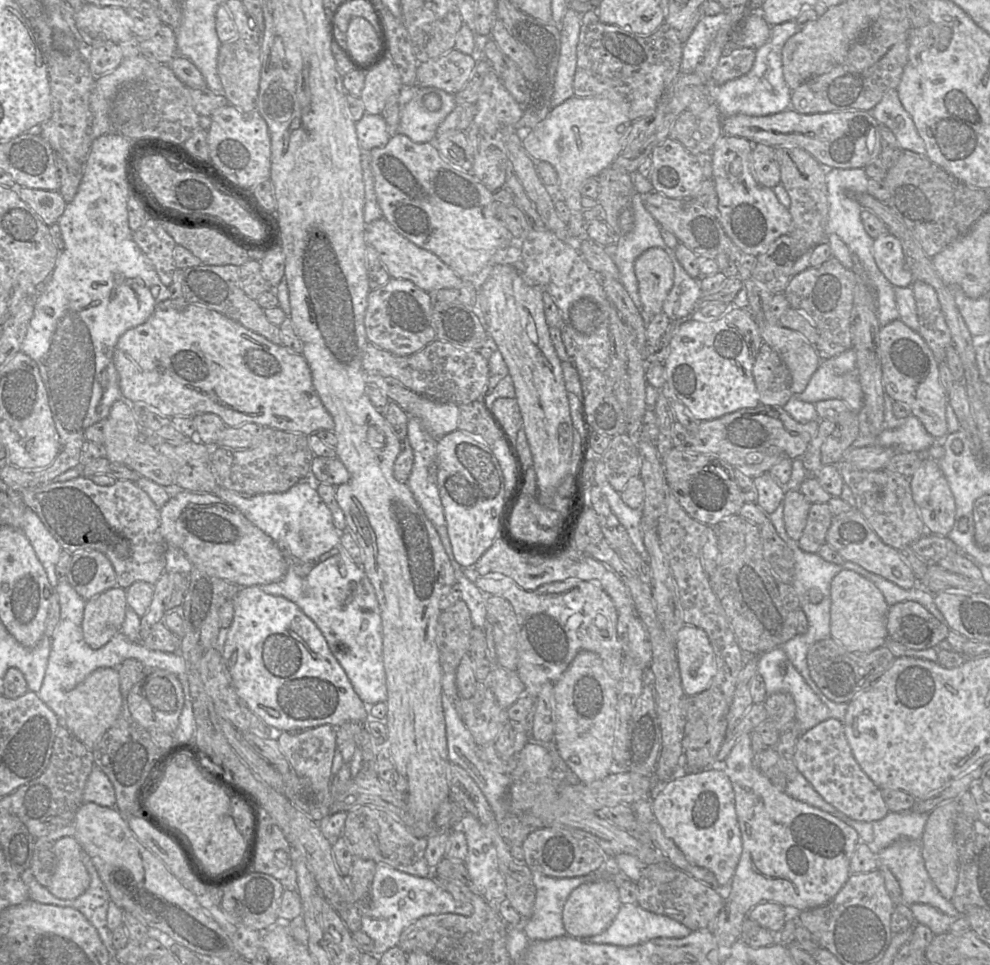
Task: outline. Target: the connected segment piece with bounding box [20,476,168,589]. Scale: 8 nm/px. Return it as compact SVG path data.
M81 476L22 490L20 494L27 508L36 513L64 551L69 554L81 550L96 550L103 553L115 570L117 585L120 588L126 589L138 581L154 585L167 571L168 545L160 532L160 508L136 483L116 480L113 485L101 486L94 483L91 478Z

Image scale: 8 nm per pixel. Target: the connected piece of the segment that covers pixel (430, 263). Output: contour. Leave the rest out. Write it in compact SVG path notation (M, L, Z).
M384 218L366 225L367 243L373 246L391 278L409 280L418 288L431 293L441 289L458 288L462 281L469 281L478 290L486 281L493 267L485 267L478 274L463 280L449 266L432 252L418 247L416 244L399 234Z

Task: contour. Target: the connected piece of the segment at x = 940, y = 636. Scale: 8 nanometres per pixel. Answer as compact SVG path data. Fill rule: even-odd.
M913 601L889 606L887 612L888 639L912 650L936 647L946 640L949 627L939 622L921 604Z

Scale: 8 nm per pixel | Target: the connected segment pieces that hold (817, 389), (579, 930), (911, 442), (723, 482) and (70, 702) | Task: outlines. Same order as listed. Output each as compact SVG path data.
M853 348L828 360L821 361L808 385L799 395L800 400L815 404L822 400L843 400L843 375L856 372L856 352Z
M611 881L586 882L568 897L562 922L568 936L584 938L606 931L622 906L618 887Z
M911 415L905 423L895 429L884 429L879 436L858 436L852 447L886 446L894 447L900 453L926 451L932 446L940 446L938 438L930 435L918 418Z
M674 448L664 459L664 468L677 502L691 518L707 526L715 527L723 518L739 514L746 503L735 478L735 468L716 456Z
M99 668L68 694L65 717L61 724L88 749L93 750L104 733L114 724L121 709L122 697L117 669Z

